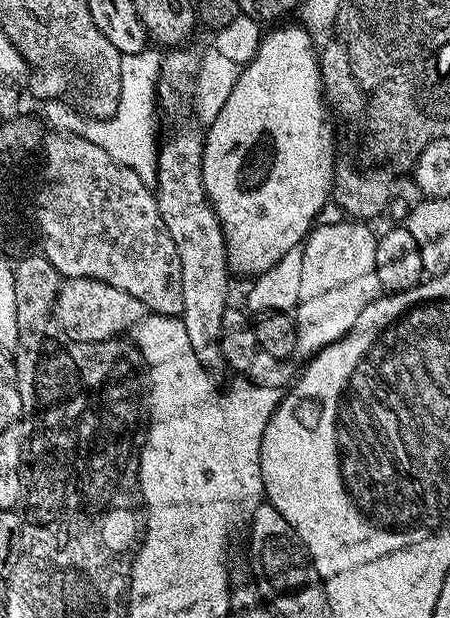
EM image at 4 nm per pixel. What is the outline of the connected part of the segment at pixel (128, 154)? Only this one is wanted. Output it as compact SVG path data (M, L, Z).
M147 49L140 53L122 56L122 92L118 108L114 111L114 116L110 119L87 119L81 111L71 109L62 101L46 101L41 104L42 111L46 114L46 119L51 123L51 128L59 132L69 132L71 135L83 135L92 145L100 145L108 157L112 157L120 165L130 167L147 185L153 184L158 178L158 149L160 139L154 136L154 107L156 111L156 92L158 89L158 80L162 73L161 54L157 55L153 49Z

